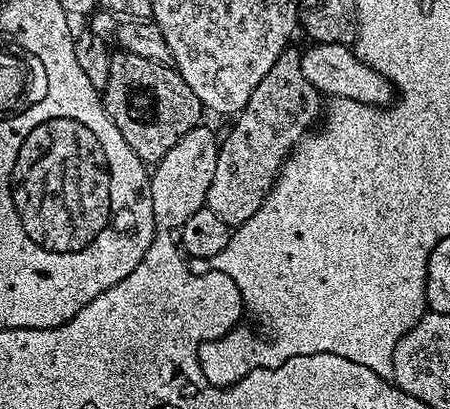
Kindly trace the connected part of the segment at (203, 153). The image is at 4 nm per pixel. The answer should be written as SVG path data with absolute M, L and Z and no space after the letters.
M200 123L194 129L190 129L181 139L177 139L177 143L173 143L173 147L169 147L169 151L154 166L151 178L151 195L153 197L153 207L156 211L162 210L163 205L175 205L179 201L179 205L183 211L190 210L193 202L191 197L199 197L205 199L209 195L209 183L213 183L213 170L217 168L217 155L219 154L219 141L215 133L211 129L206 129L206 124Z

